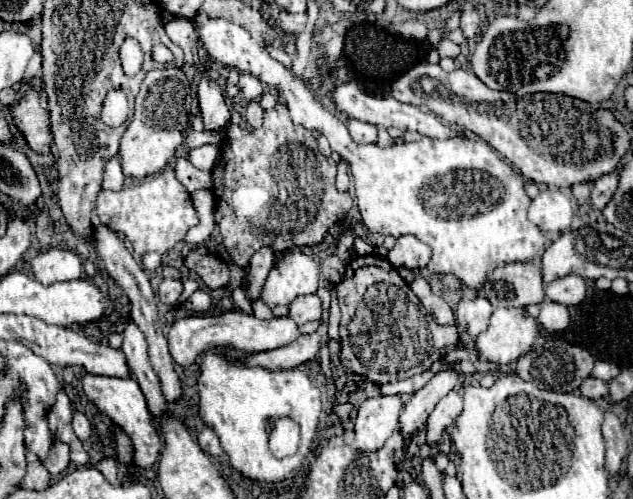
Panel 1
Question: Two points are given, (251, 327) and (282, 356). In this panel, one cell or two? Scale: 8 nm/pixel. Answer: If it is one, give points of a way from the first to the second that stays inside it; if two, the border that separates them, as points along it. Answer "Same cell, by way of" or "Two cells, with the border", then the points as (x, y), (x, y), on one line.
Two cells, with the border (245, 354), (260, 353), (261, 351), (277, 349), (277, 347), (284, 347), (292, 343), (300, 335)

